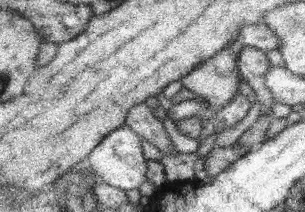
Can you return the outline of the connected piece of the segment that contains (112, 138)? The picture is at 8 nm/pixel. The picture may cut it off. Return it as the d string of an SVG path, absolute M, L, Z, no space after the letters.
M124 124L112 130L89 153L87 160L91 166L91 173L99 180L124 190L135 190L146 180L147 163L141 148L142 138L131 128Z

